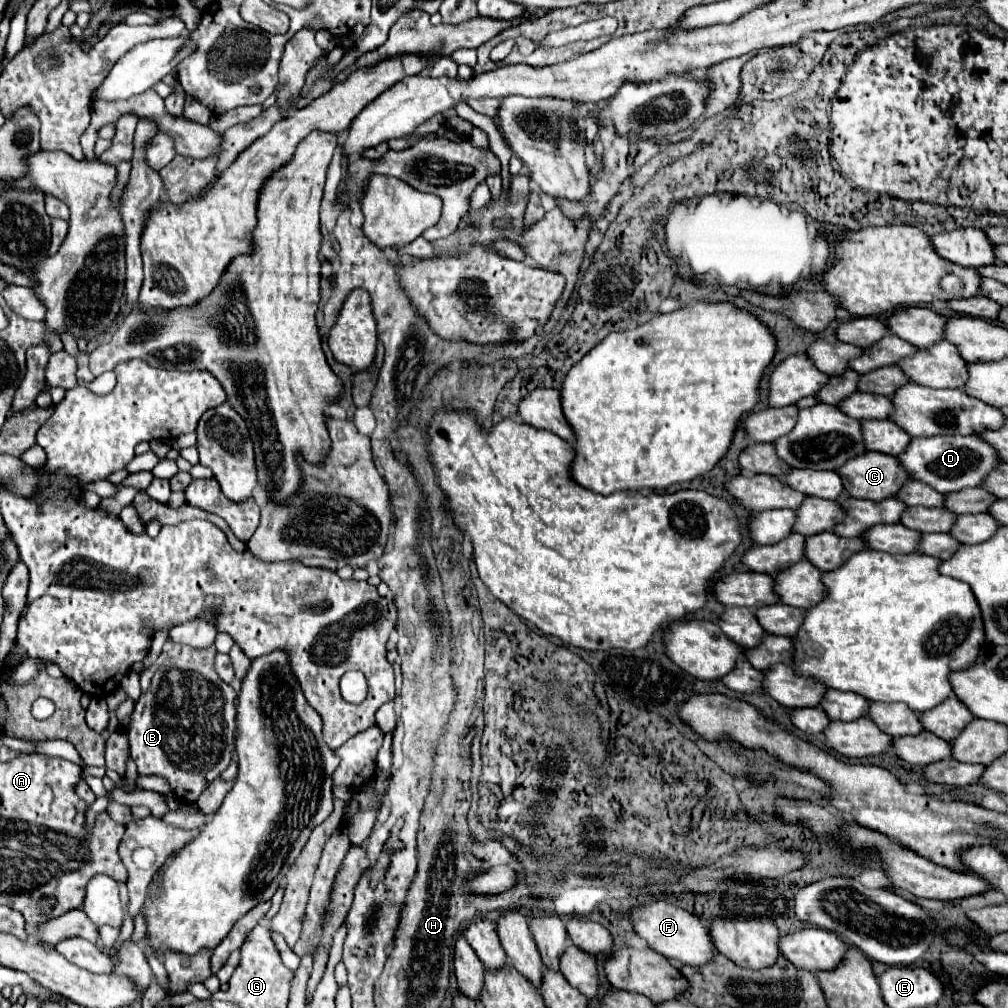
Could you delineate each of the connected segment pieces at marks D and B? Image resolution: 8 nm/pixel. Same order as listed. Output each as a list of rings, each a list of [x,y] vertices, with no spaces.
[[[936,435],[936,437],[916,437],[910,441],[908,449],[898,455],[912,479],[928,483],[940,493],[954,493],[966,487],[980,487],[984,479],[996,469],[1002,459],[990,443],[980,439],[980,435]]]
[[[168,641],[164,653],[166,661],[152,665],[152,673],[144,673],[142,695],[128,727],[130,751],[138,773],[164,775],[180,801],[194,803],[200,791],[230,765],[236,731],[236,691],[214,669],[214,645],[194,649]]]

